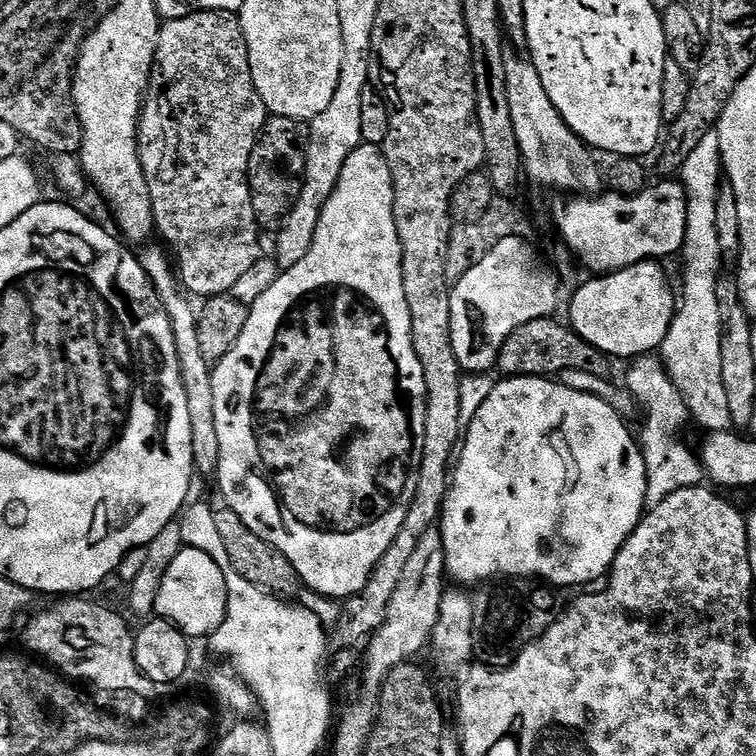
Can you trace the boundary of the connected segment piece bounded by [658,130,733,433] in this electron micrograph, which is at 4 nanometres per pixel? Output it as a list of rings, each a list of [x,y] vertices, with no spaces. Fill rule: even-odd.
[[[719,131],[708,132],[706,138],[694,146],[690,158],[686,158],[679,170],[678,180],[688,196],[682,249],[684,296],[682,292],[676,317],[658,349],[658,356],[674,386],[681,392],[691,419],[708,428],[709,433],[727,432],[733,423],[722,386],[722,318],[718,318],[718,278],[722,271],[716,229],[716,203],[722,187]]]

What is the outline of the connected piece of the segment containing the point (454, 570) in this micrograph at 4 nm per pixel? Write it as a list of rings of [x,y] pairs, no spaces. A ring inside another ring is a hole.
[[[509,376],[497,382],[490,398],[482,402],[482,410],[474,414],[474,422],[470,422],[470,426],[463,433],[462,447],[458,452],[448,496],[444,499],[444,511],[440,513],[438,531],[444,547],[442,563],[445,573],[451,579],[453,576],[456,579],[453,581],[460,586],[476,586],[493,578],[539,578],[552,586],[581,586],[586,582],[593,582],[594,578],[607,576],[618,550],[622,550],[626,538],[630,538],[630,534],[646,511],[646,462],[643,461],[637,437],[634,432],[632,436],[631,430],[624,424],[627,424],[625,417],[619,416],[602,398],[591,396],[582,390],[566,390],[566,386],[552,378]],[[471,516],[477,516],[480,520],[489,516],[488,524],[468,524]]]

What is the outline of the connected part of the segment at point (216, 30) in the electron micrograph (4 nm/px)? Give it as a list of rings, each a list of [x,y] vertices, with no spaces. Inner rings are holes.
[[[195,12],[186,18],[169,20],[161,27],[158,34],[158,50],[154,54],[152,75],[148,78],[148,91],[140,113],[140,134],[138,137],[140,161],[152,199],[152,213],[156,219],[155,231],[172,247],[172,252],[176,255],[176,264],[180,267],[179,283],[193,297],[196,295],[200,296],[199,298],[211,298],[231,293],[234,282],[238,282],[238,277],[246,274],[246,270],[250,270],[250,266],[254,266],[254,262],[261,259],[260,236],[262,237],[262,229],[254,214],[252,195],[248,185],[248,167],[250,166],[250,154],[256,145],[256,138],[263,130],[269,115],[268,108],[262,102],[262,98],[254,86],[254,78],[250,74],[250,58],[246,50],[246,38],[242,34],[239,15],[230,12]]]

